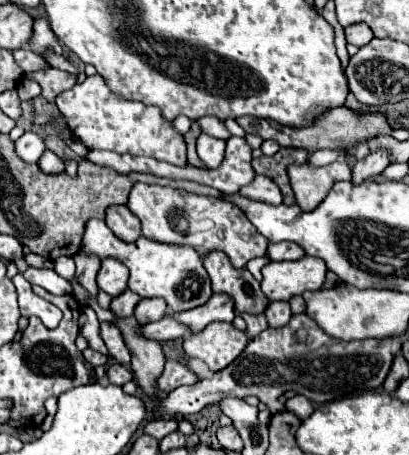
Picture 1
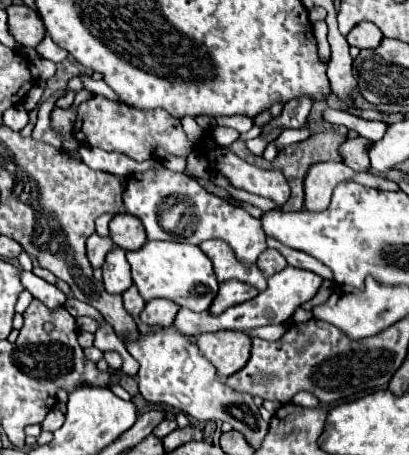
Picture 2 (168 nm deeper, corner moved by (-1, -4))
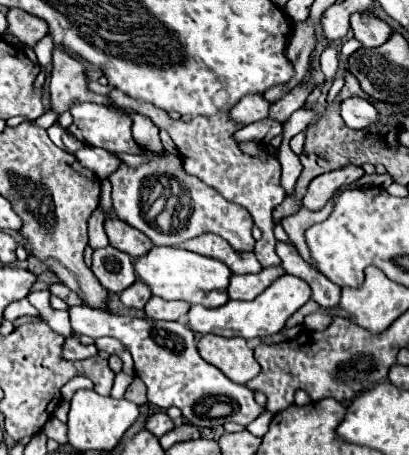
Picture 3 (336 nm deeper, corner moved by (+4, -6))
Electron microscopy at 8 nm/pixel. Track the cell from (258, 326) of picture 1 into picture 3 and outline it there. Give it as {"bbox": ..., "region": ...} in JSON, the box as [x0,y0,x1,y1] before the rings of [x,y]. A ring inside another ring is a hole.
{"bbox":[187,274,311,340],"region":[[[283,274],[279,276],[263,294],[259,294],[255,300],[251,302],[239,302],[239,300],[229,300],[227,304],[209,310],[205,306],[191,306],[191,310],[187,312],[187,326],[193,332],[199,334],[219,334],[219,336],[241,336],[245,340],[249,338],[265,338],[265,336],[273,336],[277,334],[287,318],[297,312],[307,300],[311,298],[311,286],[293,276],[293,274]]]}

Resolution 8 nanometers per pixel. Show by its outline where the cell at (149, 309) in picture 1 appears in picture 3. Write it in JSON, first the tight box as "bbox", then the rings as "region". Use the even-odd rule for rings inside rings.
{"bbox":[145,296,191,320],"region":[[[151,296],[151,300],[145,306],[145,314],[151,320],[181,320],[191,304],[185,302],[169,302],[159,296]]]}

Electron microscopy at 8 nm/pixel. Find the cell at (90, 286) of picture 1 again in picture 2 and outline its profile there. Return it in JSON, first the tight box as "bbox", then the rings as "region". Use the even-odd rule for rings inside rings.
{"bbox":[86,234,114,268],"region":[[[92,234],[86,242],[86,250],[88,250],[88,260],[92,264],[92,268],[100,268],[104,264],[106,254],[112,250],[114,242],[110,238],[102,238],[98,234]]]}

